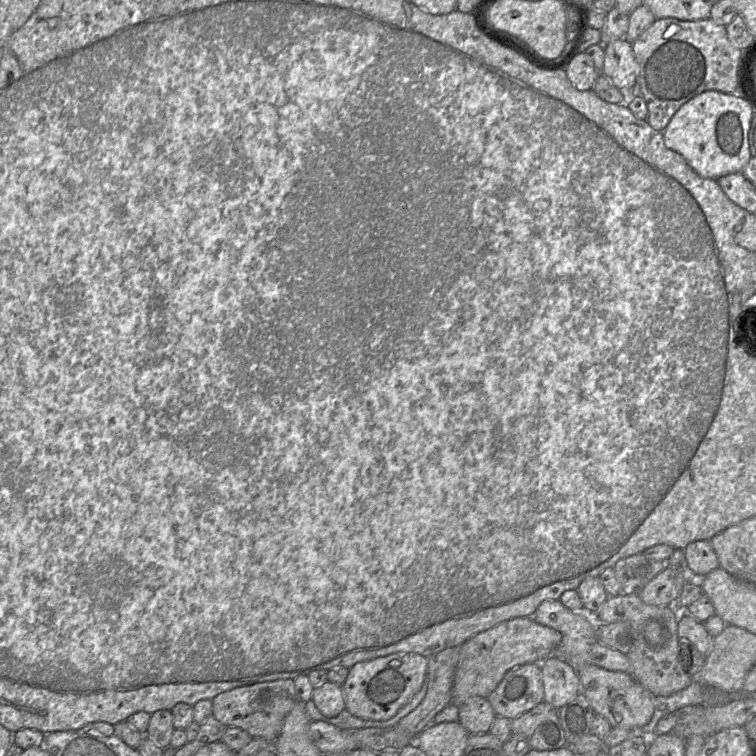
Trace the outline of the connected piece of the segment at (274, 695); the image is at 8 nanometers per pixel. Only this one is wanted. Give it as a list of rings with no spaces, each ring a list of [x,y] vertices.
[[[284,679],[236,687],[216,695],[212,701],[212,716],[226,727],[237,727],[251,735],[274,742],[284,720],[299,701],[294,680]]]

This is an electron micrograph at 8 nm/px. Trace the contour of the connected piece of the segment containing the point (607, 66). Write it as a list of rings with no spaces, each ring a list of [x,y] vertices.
[[[622,38],[605,42],[601,74],[619,90],[630,91],[636,83],[637,63],[629,41]]]

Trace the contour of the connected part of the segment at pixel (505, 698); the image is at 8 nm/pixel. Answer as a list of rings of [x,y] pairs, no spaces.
[[[541,663],[524,664],[504,675],[488,696],[496,716],[513,720],[544,701]]]

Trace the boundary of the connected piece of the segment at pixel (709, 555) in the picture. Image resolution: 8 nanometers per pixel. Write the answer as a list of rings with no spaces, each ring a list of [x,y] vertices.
[[[708,540],[690,542],[684,548],[684,554],[685,568],[695,578],[702,578],[720,566],[715,550]]]

